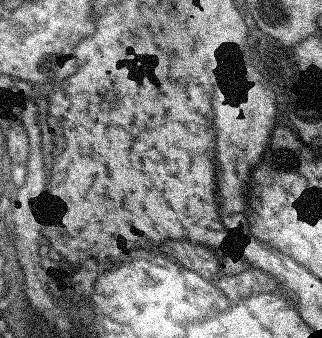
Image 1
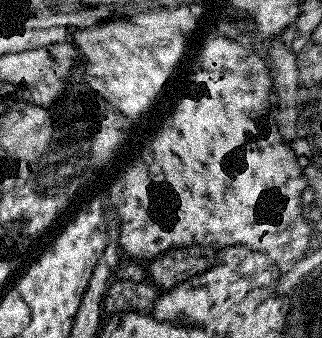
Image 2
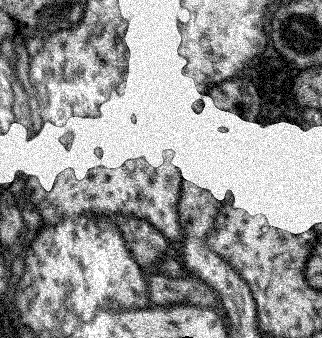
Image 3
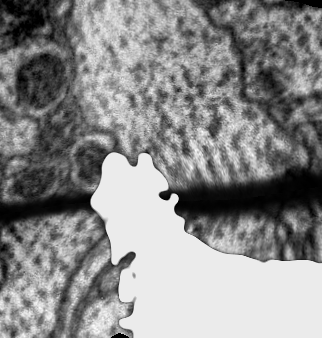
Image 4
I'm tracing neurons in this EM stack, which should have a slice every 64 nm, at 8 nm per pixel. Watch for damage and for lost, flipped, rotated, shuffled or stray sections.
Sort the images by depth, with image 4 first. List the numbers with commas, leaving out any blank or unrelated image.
4, 3, 1, 2

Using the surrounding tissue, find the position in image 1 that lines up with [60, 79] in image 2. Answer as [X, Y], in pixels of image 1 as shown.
[266, 24]

